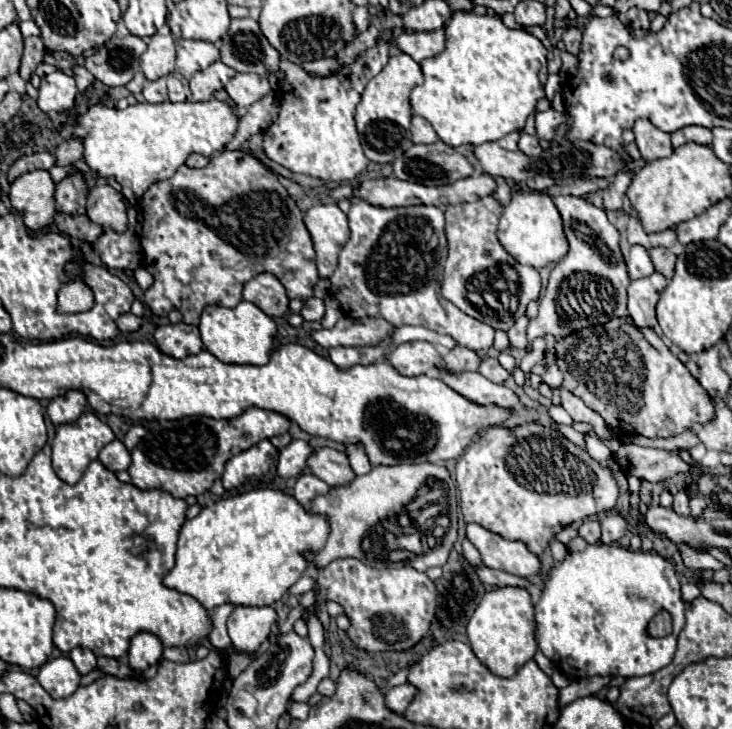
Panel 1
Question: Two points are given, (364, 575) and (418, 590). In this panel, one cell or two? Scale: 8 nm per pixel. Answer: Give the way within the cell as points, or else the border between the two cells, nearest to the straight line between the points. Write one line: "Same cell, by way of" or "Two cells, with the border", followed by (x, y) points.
Same cell, by way of (374, 606), (407, 601), (419, 592)

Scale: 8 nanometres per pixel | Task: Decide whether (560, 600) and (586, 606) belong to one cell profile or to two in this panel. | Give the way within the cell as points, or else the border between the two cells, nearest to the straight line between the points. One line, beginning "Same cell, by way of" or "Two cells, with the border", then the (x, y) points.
Same cell, by way of (571, 603)

